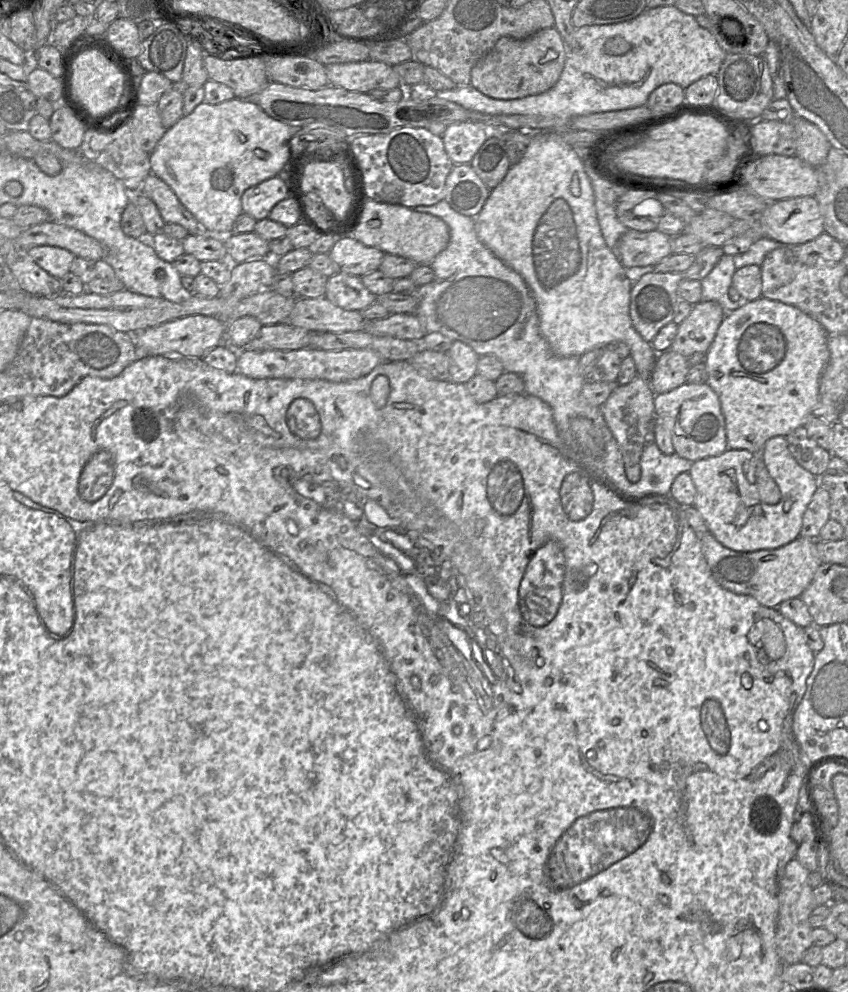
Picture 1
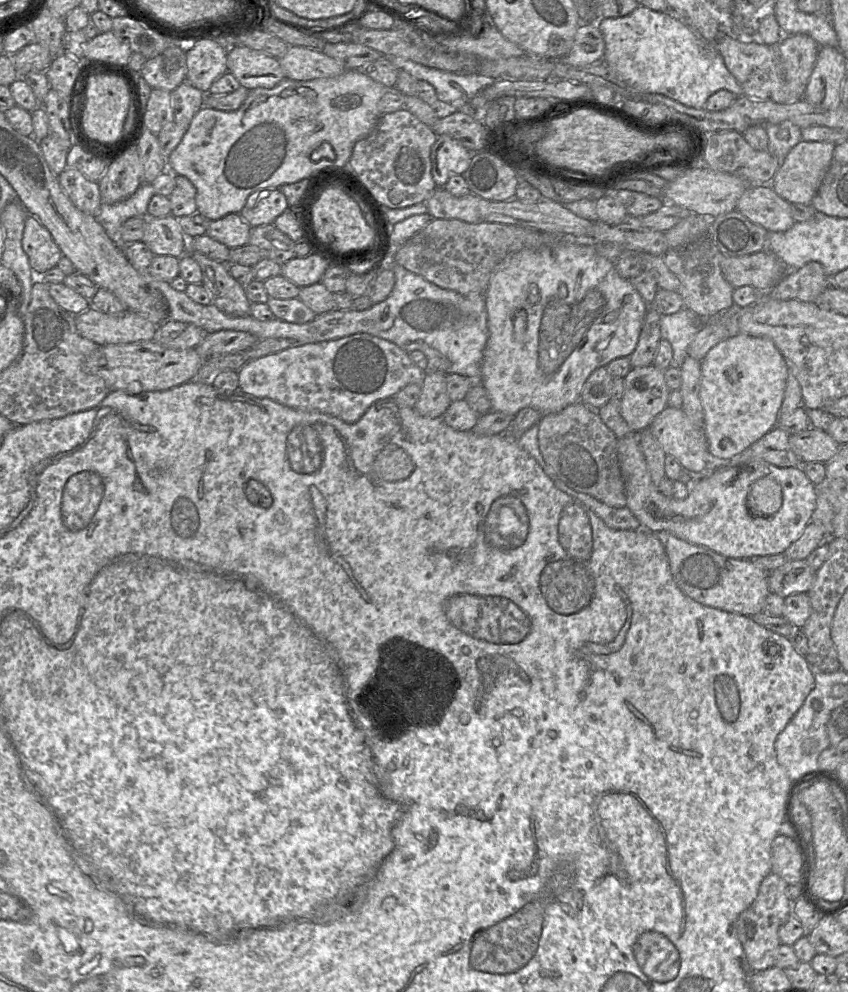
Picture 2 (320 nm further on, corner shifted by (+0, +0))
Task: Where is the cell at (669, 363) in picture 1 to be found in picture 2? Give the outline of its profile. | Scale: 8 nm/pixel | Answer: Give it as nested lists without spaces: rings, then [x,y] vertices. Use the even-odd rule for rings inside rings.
[[[653,364],[630,369],[624,377],[620,412],[633,432],[650,426],[654,418],[668,406],[670,392],[664,371]]]

